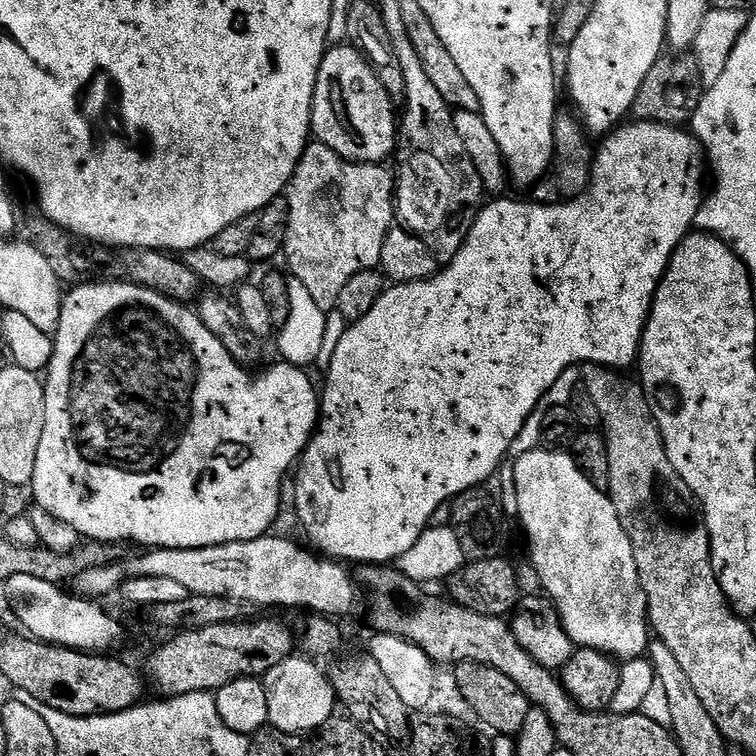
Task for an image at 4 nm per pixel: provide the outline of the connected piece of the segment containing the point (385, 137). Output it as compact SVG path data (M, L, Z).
M332 46L322 58L318 82L312 103L312 136L342 158L356 164L378 164L388 159L398 148L398 108L394 97L386 90L355 46Z

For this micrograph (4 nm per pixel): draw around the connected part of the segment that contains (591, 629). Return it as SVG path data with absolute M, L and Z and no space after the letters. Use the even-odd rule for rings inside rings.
M537 450L523 453L517 460L520 461L512 472L512 480L516 483L520 524L528 535L536 576L545 588L547 599L553 601L560 612L566 634L570 634L573 645L606 652L617 661L641 659L650 643L648 599L638 578L634 546L630 546L630 538L626 530L622 530L612 497L586 478L567 451Z

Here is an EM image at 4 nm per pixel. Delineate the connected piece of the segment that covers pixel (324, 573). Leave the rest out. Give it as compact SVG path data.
M269 534L259 536L250 542L234 542L233 544L219 544L209 548L153 548L141 551L141 556L133 560L98 566L94 570L82 570L74 581L75 595L80 598L101 598L117 591L120 585L129 578L171 578L174 582L186 586L186 590L193 596L217 596L239 600L241 604L255 606L261 604L264 608L309 608L312 614L319 614L329 618L341 618L356 612L362 604L362 588L347 572L343 563L331 558L321 558L315 551L309 550L303 543L295 544L284 536Z

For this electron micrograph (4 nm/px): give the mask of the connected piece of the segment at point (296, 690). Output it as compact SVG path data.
M293 654L278 662L274 670L262 677L266 690L268 724L271 727L277 728L279 732L312 734L333 719L335 712L332 711L338 708L336 691L326 672L316 664L319 663L307 655Z

